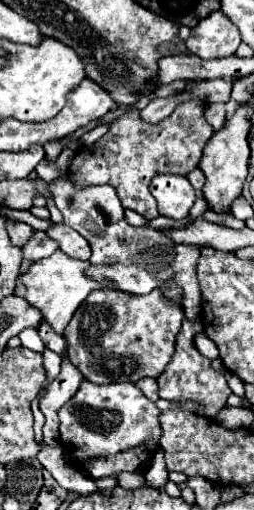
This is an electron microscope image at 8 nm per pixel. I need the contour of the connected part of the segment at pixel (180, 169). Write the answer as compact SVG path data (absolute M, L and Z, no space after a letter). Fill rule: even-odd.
M189 98L181 102L171 116L159 124L147 124L139 118L137 110L121 114L101 140L91 146L81 146L75 152L75 158L67 170L67 176L75 182L77 188L109 184L117 190L117 196L123 208L135 210L143 218L151 220L159 216L157 200L149 192L151 178L157 174L177 174L187 176L197 168L203 148L213 136L213 128L203 118L205 102L199 98Z

